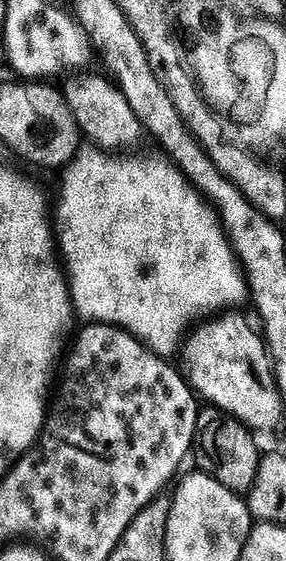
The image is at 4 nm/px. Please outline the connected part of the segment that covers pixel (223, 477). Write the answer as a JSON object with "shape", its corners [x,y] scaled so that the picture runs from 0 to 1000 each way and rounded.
{"shape":[[[720,724],[692,736],[692,774],[678,781],[678,797],[671,800],[671,820],[682,820],[689,840],[710,841],[717,848],[755,852],[769,866],[836,881],[871,879],[881,859],[895,859],[895,838],[909,807],[885,784],[878,765],[864,763],[846,750],[829,749],[818,742],[773,734],[769,729],[745,724]]]}

